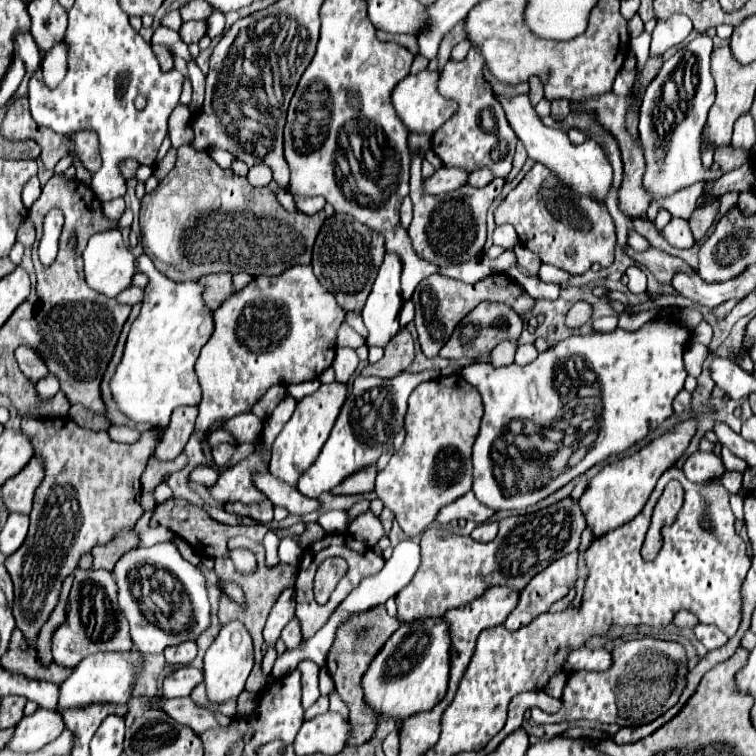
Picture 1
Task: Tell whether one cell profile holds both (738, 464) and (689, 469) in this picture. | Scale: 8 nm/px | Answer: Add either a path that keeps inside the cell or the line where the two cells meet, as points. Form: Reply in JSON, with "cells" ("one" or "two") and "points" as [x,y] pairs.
{"cells":"two","points":[[718,450],[725,470]]}

